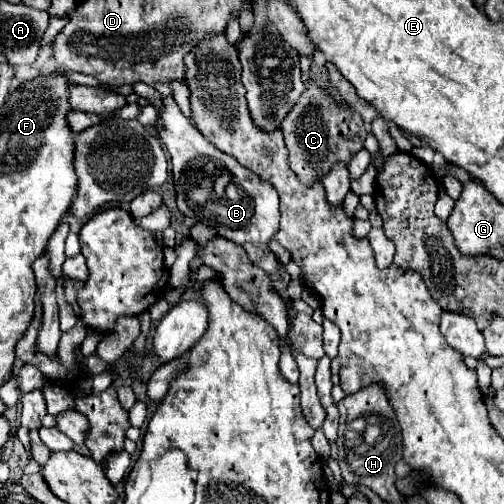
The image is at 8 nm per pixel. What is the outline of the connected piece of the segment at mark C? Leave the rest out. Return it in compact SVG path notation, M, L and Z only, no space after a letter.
M306 82L304 94L288 112L282 124L282 132L290 152L290 166L306 186L322 180L336 162L350 164L352 156L364 148L364 140L368 136L368 128L360 114L354 114L348 110L348 106L338 104L332 100L332 96L326 96L320 88L312 86L312 82Z

